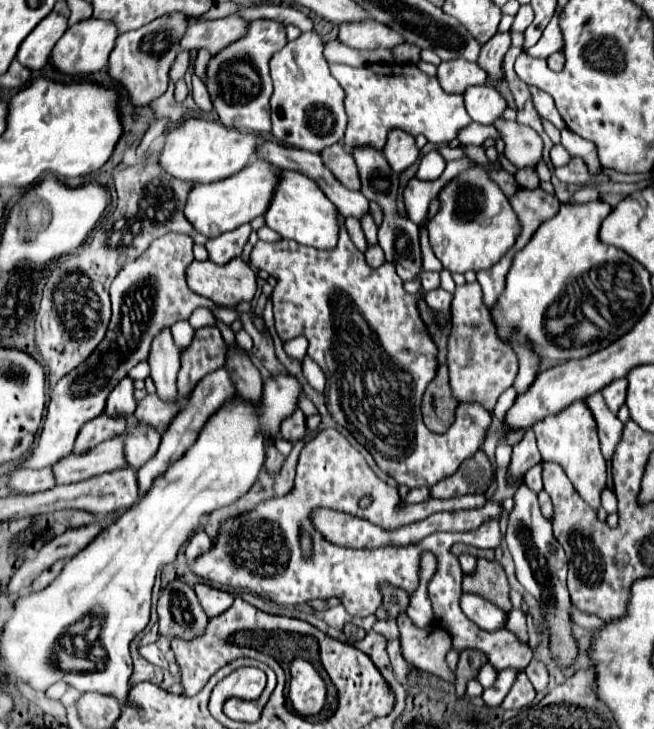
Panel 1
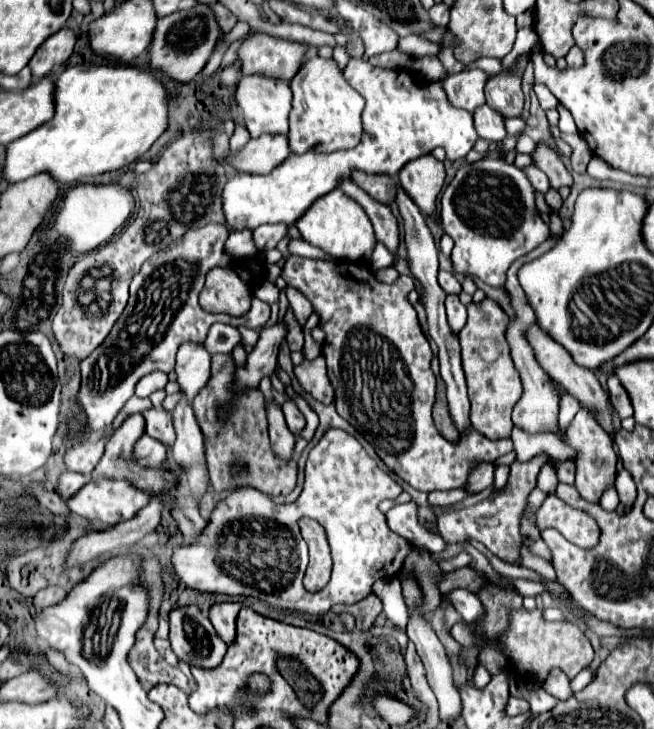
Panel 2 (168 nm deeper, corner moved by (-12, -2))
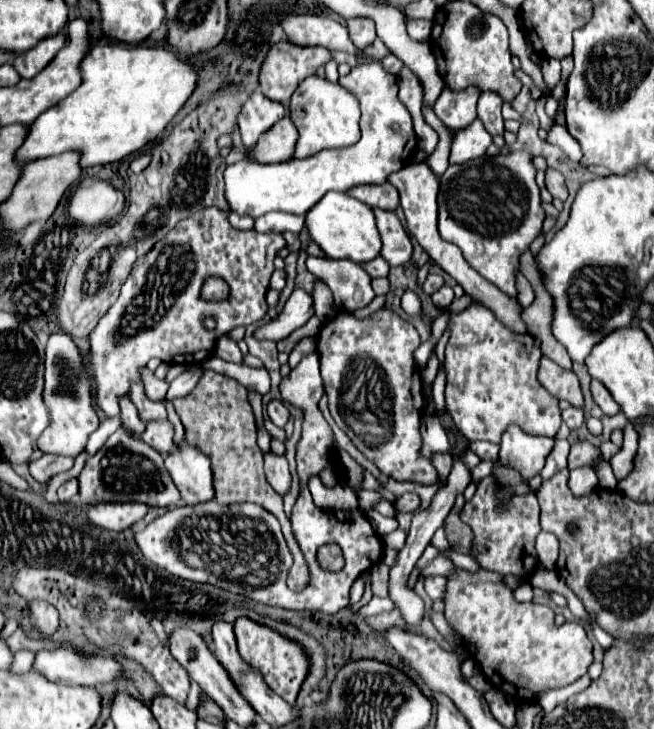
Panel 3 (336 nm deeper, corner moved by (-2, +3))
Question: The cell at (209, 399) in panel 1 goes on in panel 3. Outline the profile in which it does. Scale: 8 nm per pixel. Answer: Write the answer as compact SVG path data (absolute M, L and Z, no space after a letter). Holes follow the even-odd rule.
M294 290L288 302L284 304L284 310L270 322L258 326L254 330L254 338L258 340L282 340L290 336L296 328L304 326L310 316L314 314L312 308L312 296L304 290Z

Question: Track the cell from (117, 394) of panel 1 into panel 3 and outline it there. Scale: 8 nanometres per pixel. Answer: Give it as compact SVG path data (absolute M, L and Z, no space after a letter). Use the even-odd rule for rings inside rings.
M126 428L116 430L106 444L86 460L84 470L78 476L80 500L84 506L98 500L110 502L144 502L148 506L172 506L180 504L180 492L174 486L170 474L162 466L164 458L144 440L134 438Z

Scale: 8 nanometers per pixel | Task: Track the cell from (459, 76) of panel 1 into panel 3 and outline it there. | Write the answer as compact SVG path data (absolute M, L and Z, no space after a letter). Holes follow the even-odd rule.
M466 86L466 90L442 88L438 102L434 102L436 116L454 132L466 128L476 118L476 100L480 90L476 86Z

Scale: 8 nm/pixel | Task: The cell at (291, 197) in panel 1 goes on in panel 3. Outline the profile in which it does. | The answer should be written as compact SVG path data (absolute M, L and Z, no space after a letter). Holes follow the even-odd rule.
M328 192L306 214L306 228L312 240L322 248L328 258L346 258L352 262L366 262L380 254L380 236L376 230L372 208L354 200L346 192Z

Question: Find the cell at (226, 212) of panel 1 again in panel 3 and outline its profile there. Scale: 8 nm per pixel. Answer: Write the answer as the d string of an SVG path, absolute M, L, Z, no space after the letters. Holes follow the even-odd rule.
M374 60L354 66L346 76L340 76L338 82L348 88L360 102L360 140L354 146L320 150L318 154L302 160L292 158L290 162L278 164L242 160L228 166L224 172L225 197L232 212L252 218L274 210L306 214L330 190L346 192L358 184L382 184L392 172L406 166L406 162L412 158L412 152L416 150L416 132L410 112L398 100L396 76L388 74L380 66L380 60Z

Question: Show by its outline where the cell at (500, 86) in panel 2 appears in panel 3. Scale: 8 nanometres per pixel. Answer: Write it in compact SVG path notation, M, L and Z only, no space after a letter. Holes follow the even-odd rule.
M482 92L478 98L478 116L484 122L486 130L496 136L496 134L504 134L504 124L502 124L502 98L494 92Z

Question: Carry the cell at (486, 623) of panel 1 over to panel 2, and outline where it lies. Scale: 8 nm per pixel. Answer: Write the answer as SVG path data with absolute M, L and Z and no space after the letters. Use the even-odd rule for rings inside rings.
M454 589L446 595L446 599L452 603L452 607L462 615L464 621L474 621L478 619L480 615L484 615L484 607L482 603L478 601L478 597L472 593L472 591L466 591L466 589Z

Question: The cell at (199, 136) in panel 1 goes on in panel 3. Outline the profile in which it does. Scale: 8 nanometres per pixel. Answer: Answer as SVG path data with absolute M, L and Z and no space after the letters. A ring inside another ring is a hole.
M284 116L270 130L266 130L266 134L262 134L262 138L258 138L258 142L252 148L248 148L248 156L264 164L284 162L292 158L296 140L298 132L290 122L290 116Z

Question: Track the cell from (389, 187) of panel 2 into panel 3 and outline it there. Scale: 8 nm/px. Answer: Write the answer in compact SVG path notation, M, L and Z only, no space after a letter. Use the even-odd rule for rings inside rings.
M384 182L382 186L356 186L348 192L352 198L368 204L368 206L376 206L382 210L396 210L398 206L398 192L390 182Z

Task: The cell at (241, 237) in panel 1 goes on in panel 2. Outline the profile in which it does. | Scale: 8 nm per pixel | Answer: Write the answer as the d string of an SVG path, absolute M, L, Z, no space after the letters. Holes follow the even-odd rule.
M274 223L274 225L260 225L254 229L254 243L260 251L274 249L280 239L288 235L288 225L286 223Z

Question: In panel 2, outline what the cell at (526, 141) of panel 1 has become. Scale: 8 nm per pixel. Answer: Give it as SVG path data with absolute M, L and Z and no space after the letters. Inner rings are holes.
M538 143L538 149L536 149L536 153L532 157L536 161L536 167L542 169L548 175L554 189L560 189L564 185L566 187L572 185L572 175L570 175L570 171L566 171L564 163L560 161L560 157L558 157L558 153L554 149L550 149L544 143Z

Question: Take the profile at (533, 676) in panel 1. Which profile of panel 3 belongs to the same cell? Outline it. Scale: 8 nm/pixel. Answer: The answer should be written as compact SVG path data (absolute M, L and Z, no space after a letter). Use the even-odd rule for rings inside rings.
M582 676L582 678L578 678L576 682L572 682L572 684L568 684L568 686L562 686L562 688L558 688L558 690L546 690L546 692L542 692L542 694L536 698L536 702L542 706L542 710L548 710L548 712L550 712L554 706L558 706L558 704L566 702L570 696L582 692L588 684L590 684L590 678L588 678L588 676Z

